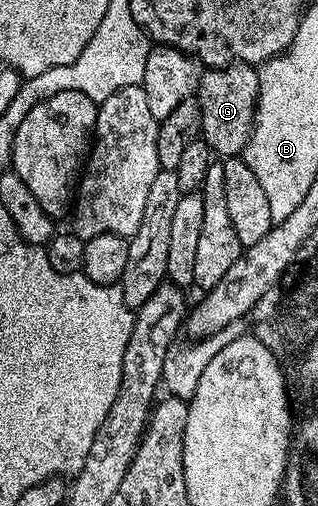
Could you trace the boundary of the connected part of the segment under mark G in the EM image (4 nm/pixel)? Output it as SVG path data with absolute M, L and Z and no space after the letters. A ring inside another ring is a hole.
M232 60L222 63L217 67L205 70L206 74L199 76L196 81L196 96L198 106L202 112L201 140L210 148L211 154L219 158L239 156L246 148L246 140L250 137L250 131L254 127L254 108L258 106L258 69L247 65L245 61Z

